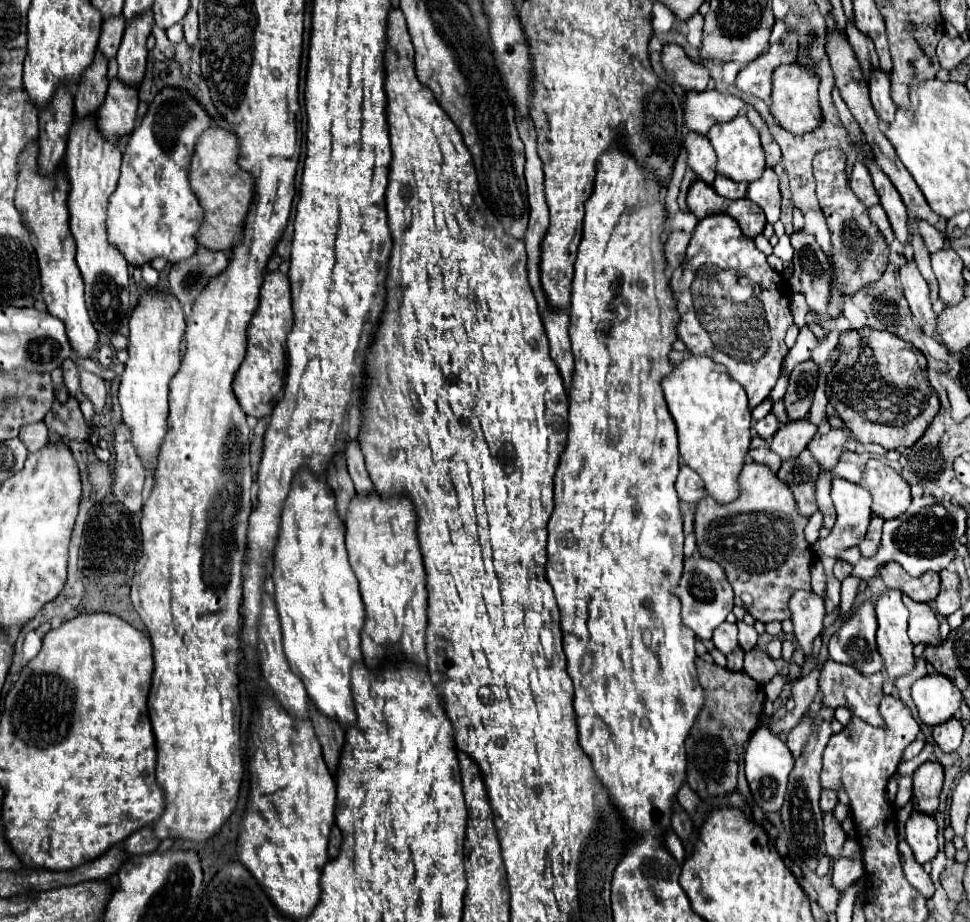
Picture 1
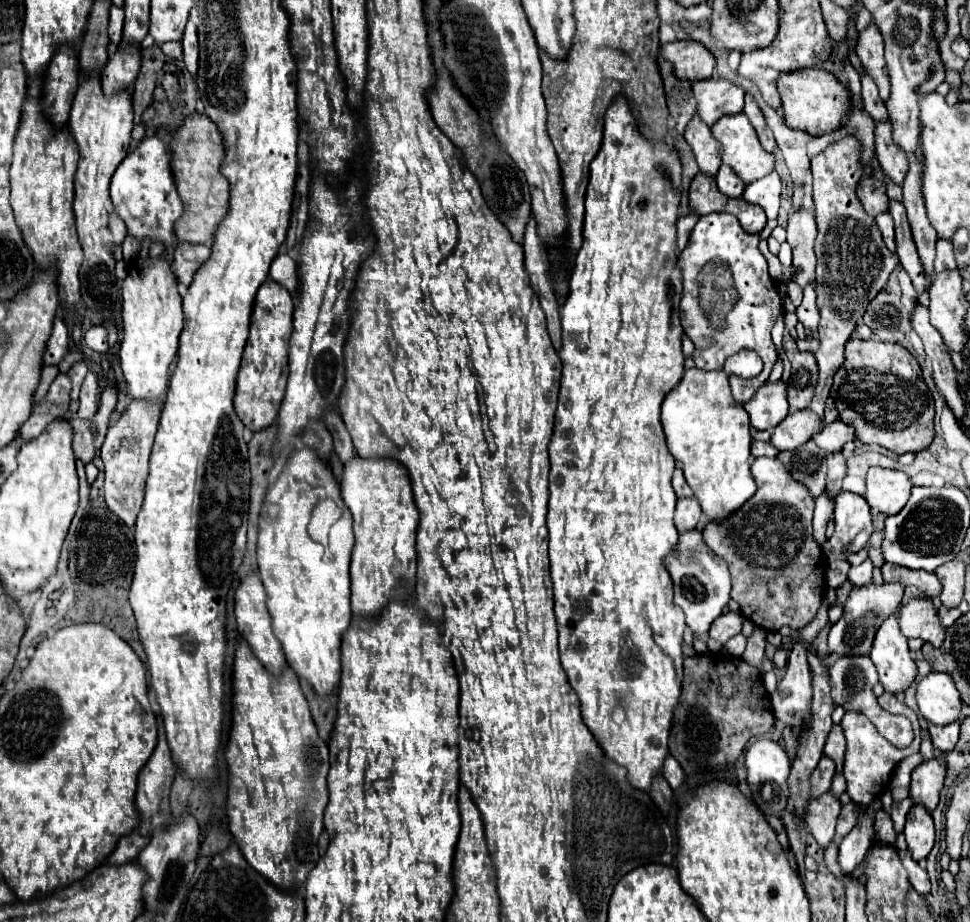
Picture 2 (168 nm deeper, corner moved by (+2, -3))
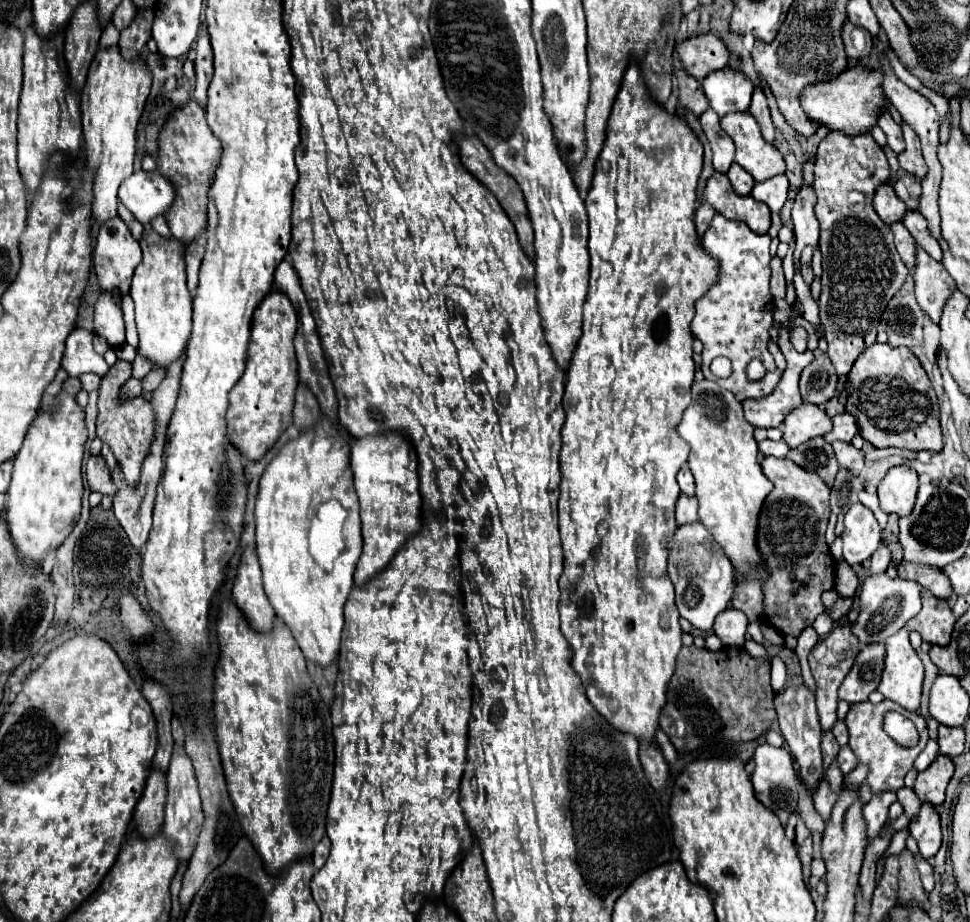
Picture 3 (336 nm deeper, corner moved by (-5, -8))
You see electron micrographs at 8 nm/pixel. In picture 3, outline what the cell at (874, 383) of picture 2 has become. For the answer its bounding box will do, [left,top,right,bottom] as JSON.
[845,343,943,451]

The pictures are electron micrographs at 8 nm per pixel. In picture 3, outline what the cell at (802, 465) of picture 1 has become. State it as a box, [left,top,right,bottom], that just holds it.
[787,437,839,487]

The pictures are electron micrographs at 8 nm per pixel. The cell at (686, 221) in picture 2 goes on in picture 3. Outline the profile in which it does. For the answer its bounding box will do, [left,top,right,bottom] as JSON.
[695,203,715,237]

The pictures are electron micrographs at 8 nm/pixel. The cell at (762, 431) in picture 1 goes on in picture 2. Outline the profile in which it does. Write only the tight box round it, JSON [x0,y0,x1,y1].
[744,382,788,430]

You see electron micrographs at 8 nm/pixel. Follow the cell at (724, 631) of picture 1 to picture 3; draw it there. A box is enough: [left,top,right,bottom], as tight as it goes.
[713,609,749,647]

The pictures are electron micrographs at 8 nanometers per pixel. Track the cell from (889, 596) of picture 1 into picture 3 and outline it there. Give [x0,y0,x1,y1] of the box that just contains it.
[879,627,923,711]

